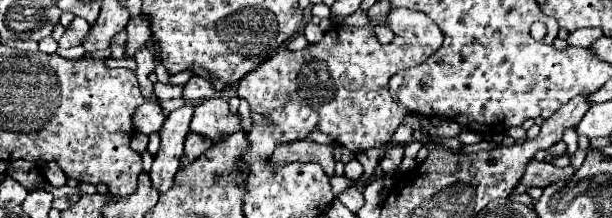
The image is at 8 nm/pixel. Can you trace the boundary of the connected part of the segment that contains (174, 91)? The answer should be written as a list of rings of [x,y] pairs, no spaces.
[[[155,83],[155,95],[157,95],[157,99],[161,99],[161,101],[181,97],[181,89],[183,89],[183,85],[171,85],[171,83],[163,85],[163,83]]]

